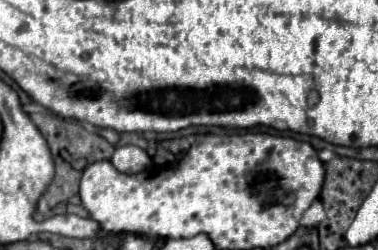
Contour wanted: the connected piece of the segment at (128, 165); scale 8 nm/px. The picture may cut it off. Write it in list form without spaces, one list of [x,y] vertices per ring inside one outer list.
[[[121,145],[115,149],[111,163],[121,171],[121,173],[141,173],[145,169],[149,169],[151,157],[147,155],[145,149],[135,147],[135,145]]]

